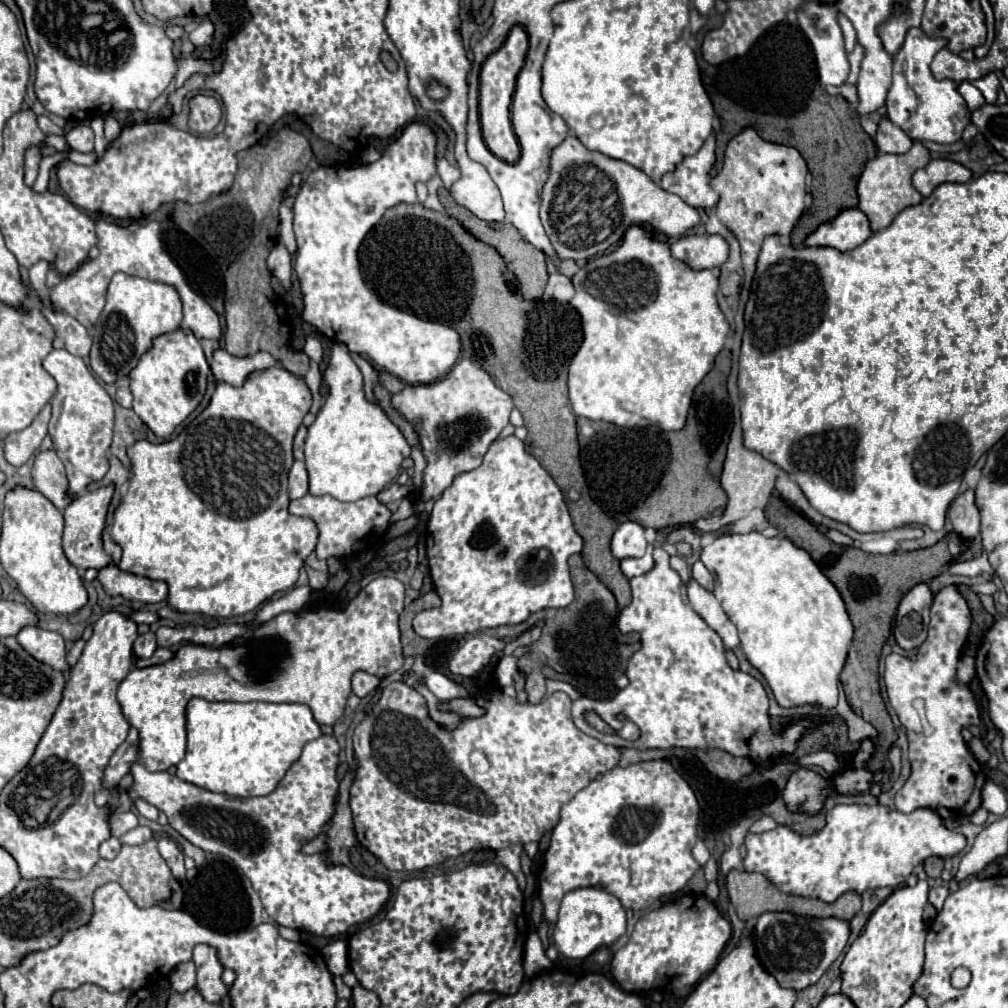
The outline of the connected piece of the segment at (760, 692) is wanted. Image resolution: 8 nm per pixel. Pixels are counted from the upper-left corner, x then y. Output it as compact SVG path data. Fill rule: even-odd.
M655 547L655 569L633 577L631 591L633 601L619 613L619 631L621 633L639 633L641 635L641 649L629 659L627 663L627 679L629 685L621 689L615 699L611 701L595 701L589 697L581 697L573 701L571 715L573 723L585 735L591 735L603 743L615 747L637 747L637 749L669 749L669 747L685 747L685 749L721 749L737 757L753 757L755 763L765 763L769 757L779 753L793 753L799 741L799 725L787 727L781 735L775 735L769 725L767 715L767 695L763 685L747 673L735 671L727 665L725 649L721 637L693 611L687 599L687 587L683 585L679 573L669 565L669 553L661 547ZM595 711L599 713L613 729L621 729L623 721L617 715L625 715L641 729L641 737L637 741L625 741L615 735L599 733L597 729L585 723L585 713Z

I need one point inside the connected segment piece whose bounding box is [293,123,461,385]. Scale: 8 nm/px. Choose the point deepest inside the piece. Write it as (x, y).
(334, 210)

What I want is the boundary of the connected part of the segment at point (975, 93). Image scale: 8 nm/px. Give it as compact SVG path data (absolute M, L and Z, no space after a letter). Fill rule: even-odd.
M963 81L961 85L959 85L959 91L961 91L961 95L963 95L963 99L965 99L965 103L967 103L967 107L973 111L973 109L979 109L981 105L985 105L987 101L985 101L985 97L983 97L983 93L977 89L977 87L973 87L969 81Z

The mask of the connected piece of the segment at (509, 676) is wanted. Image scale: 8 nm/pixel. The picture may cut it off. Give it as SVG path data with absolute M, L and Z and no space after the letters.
M507 655L507 657L501 657L495 671L493 671L493 679L497 683L499 689L503 689L505 685L511 685L513 683L513 675L517 673L517 659L513 655Z

